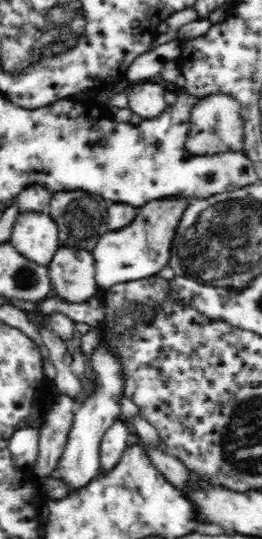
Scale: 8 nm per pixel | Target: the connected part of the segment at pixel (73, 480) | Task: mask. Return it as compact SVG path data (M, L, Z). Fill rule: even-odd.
M95 347L88 358L88 365L90 365L90 370L93 370L95 381L92 383L95 387L92 394L80 404L80 408L75 412L74 422L68 433L63 453L56 464L61 479L75 490L87 485L99 475L101 471L100 443L103 434L115 421L119 420L121 404L118 401L121 396L124 396L123 383L119 383L119 366L115 367L115 358L111 359L111 355L103 351L103 347Z

